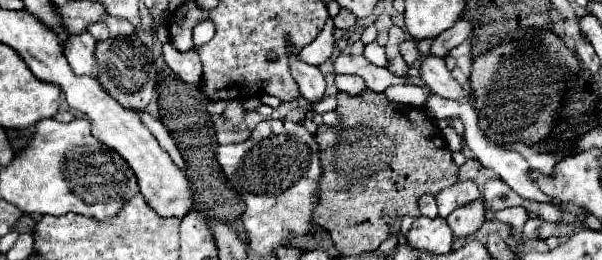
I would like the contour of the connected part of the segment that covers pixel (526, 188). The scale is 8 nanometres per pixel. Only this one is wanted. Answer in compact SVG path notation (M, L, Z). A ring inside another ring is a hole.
M458 104L458 114L456 114L462 124L464 124L464 140L468 144L468 148L478 156L478 160L486 166L486 168L492 168L516 194L520 194L522 198L530 198L530 200L536 200L536 202L554 202L552 198L548 198L546 194L542 194L542 190L538 190L538 186L534 186L534 182L530 182L530 178L526 176L526 170L530 168L528 162L518 154L518 152L508 152L500 146L494 146L486 140L486 136L482 134L480 126L478 126L478 116L476 116L476 110L472 104Z

